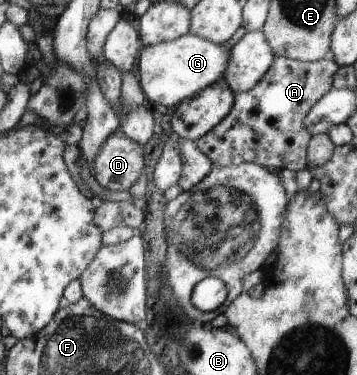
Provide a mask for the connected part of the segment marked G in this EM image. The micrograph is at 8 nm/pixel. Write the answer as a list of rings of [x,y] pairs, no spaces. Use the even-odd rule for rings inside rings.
[[[190,33],[152,46],[144,46],[140,51],[136,71],[140,77],[141,90],[146,94],[150,105],[177,106],[183,99],[192,97],[204,87],[223,80],[230,51],[231,49],[226,49],[221,44]]]

